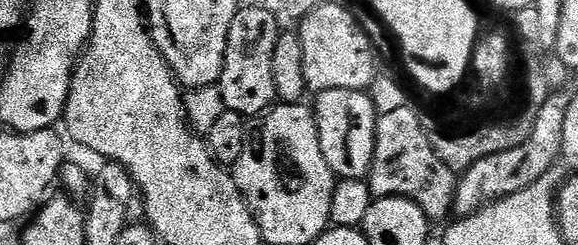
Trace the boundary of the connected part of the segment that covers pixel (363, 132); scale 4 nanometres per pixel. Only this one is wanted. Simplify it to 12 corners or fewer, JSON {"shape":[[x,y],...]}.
{"shape":[[371,93],[315,95],[322,156],[337,179],[374,164]]}

